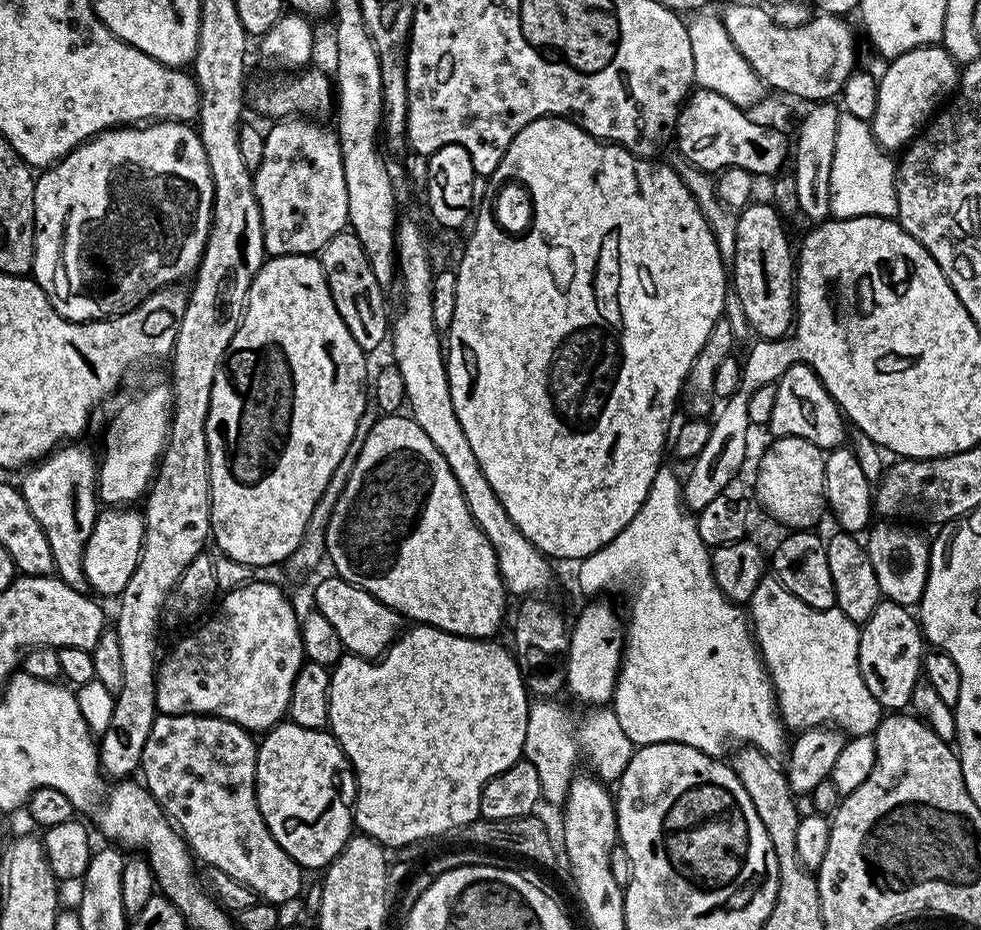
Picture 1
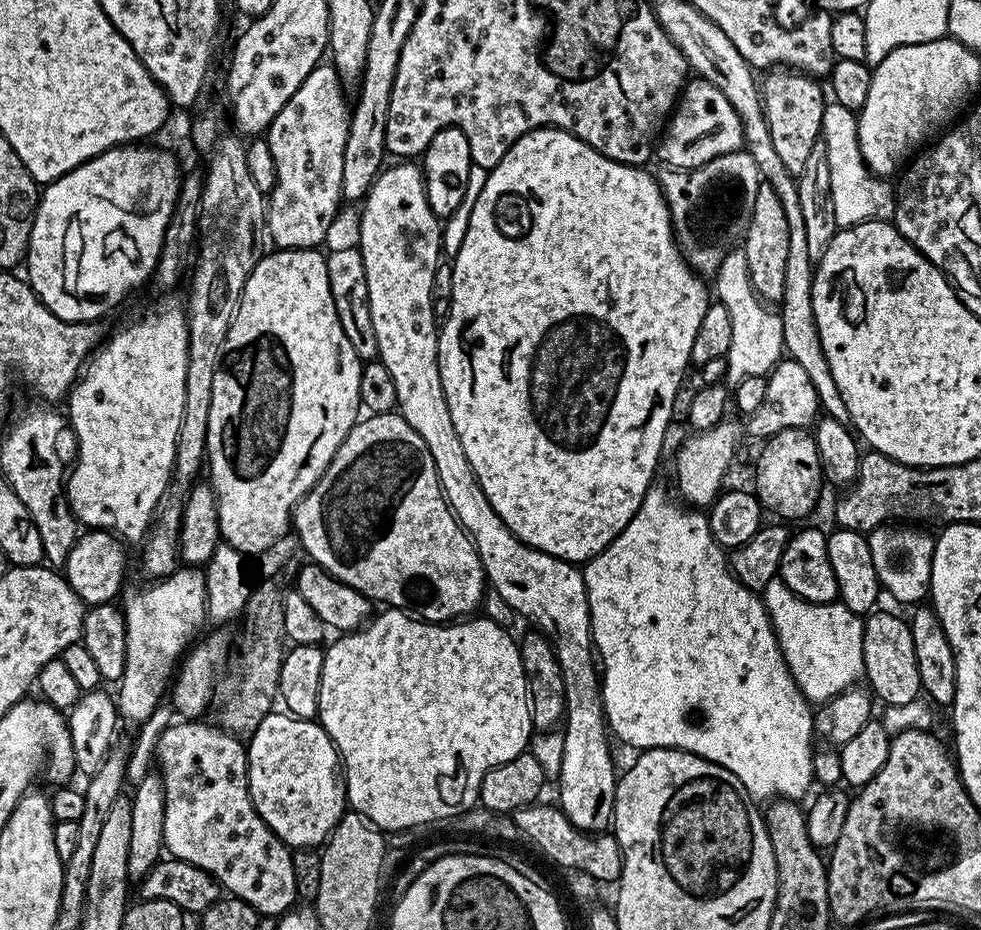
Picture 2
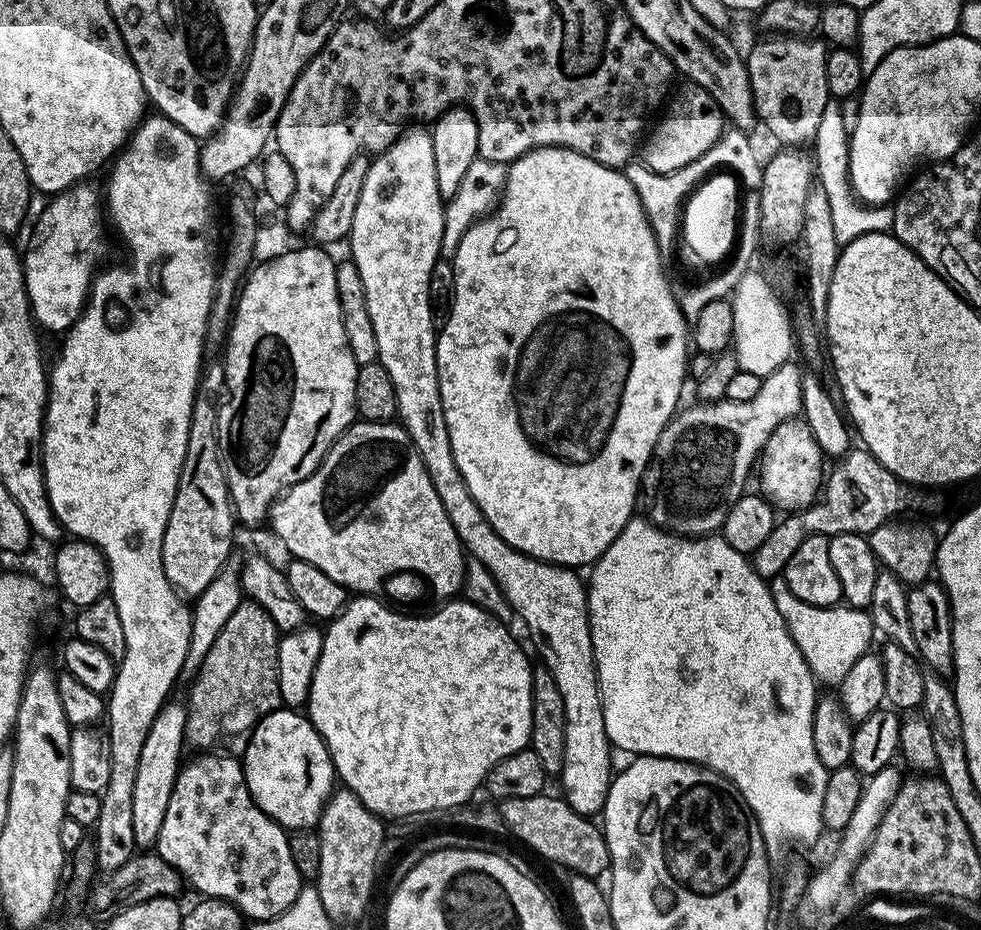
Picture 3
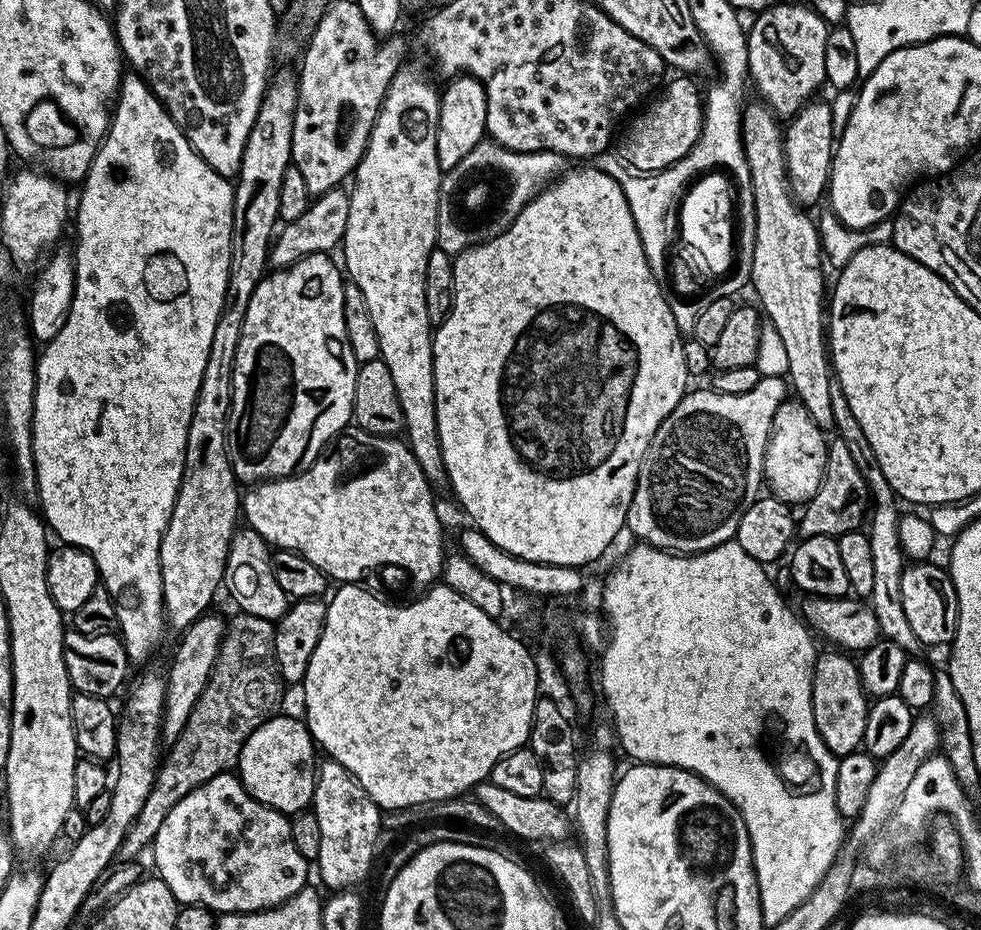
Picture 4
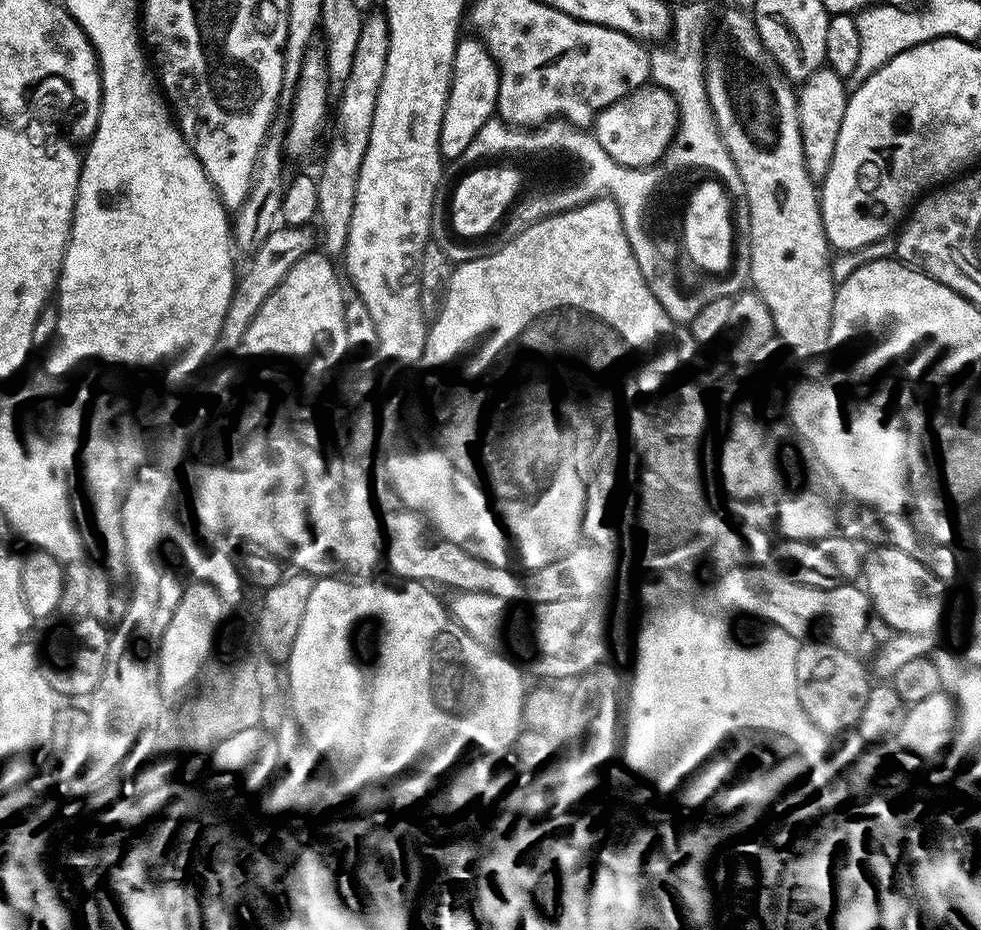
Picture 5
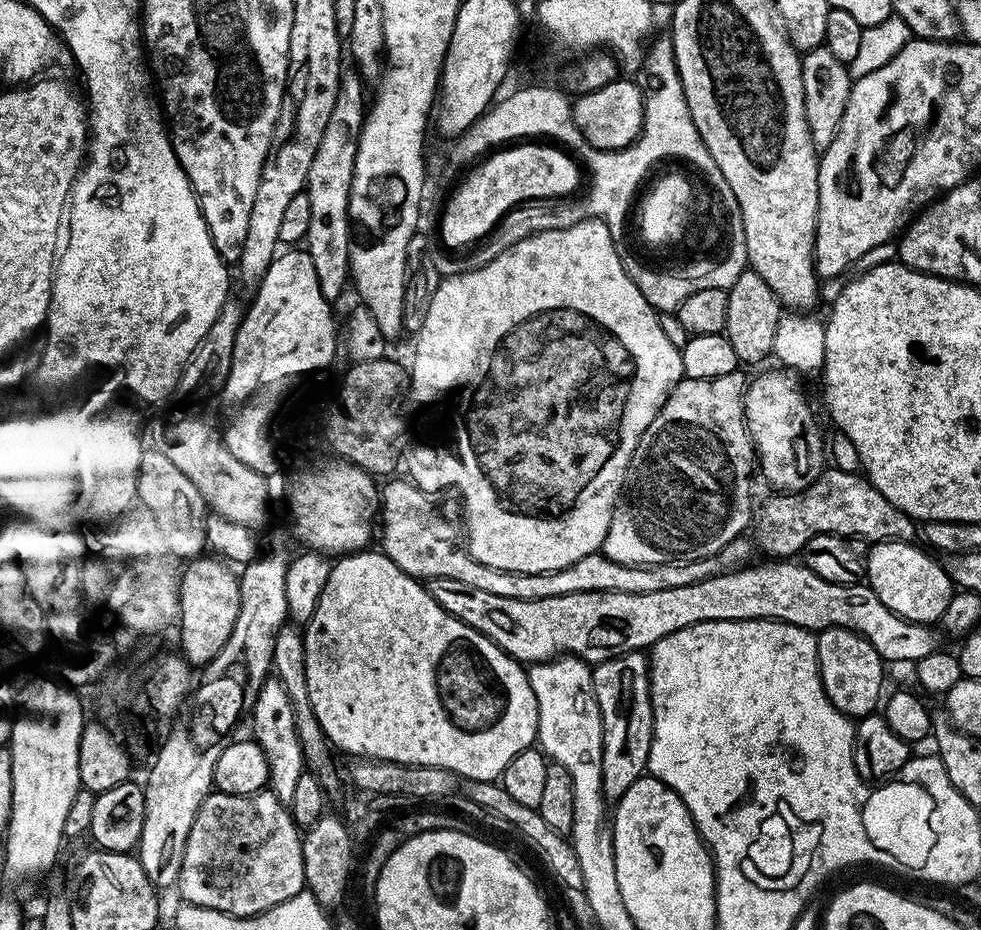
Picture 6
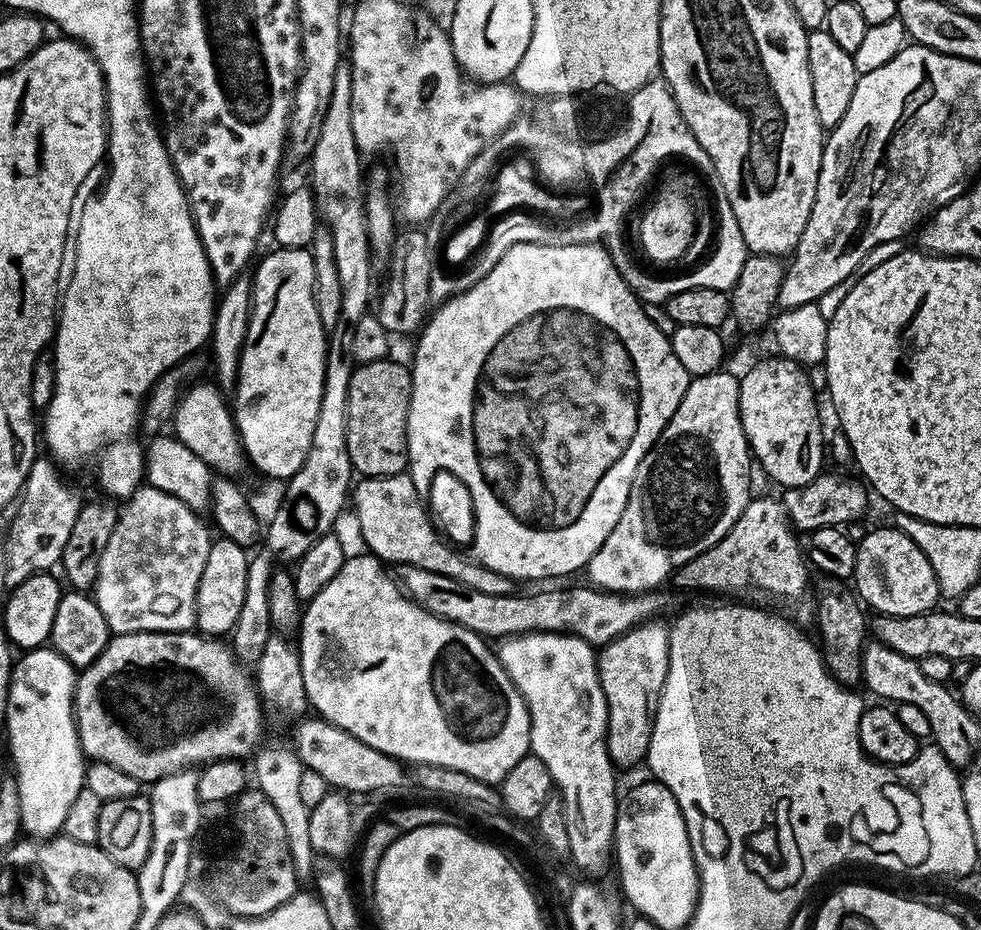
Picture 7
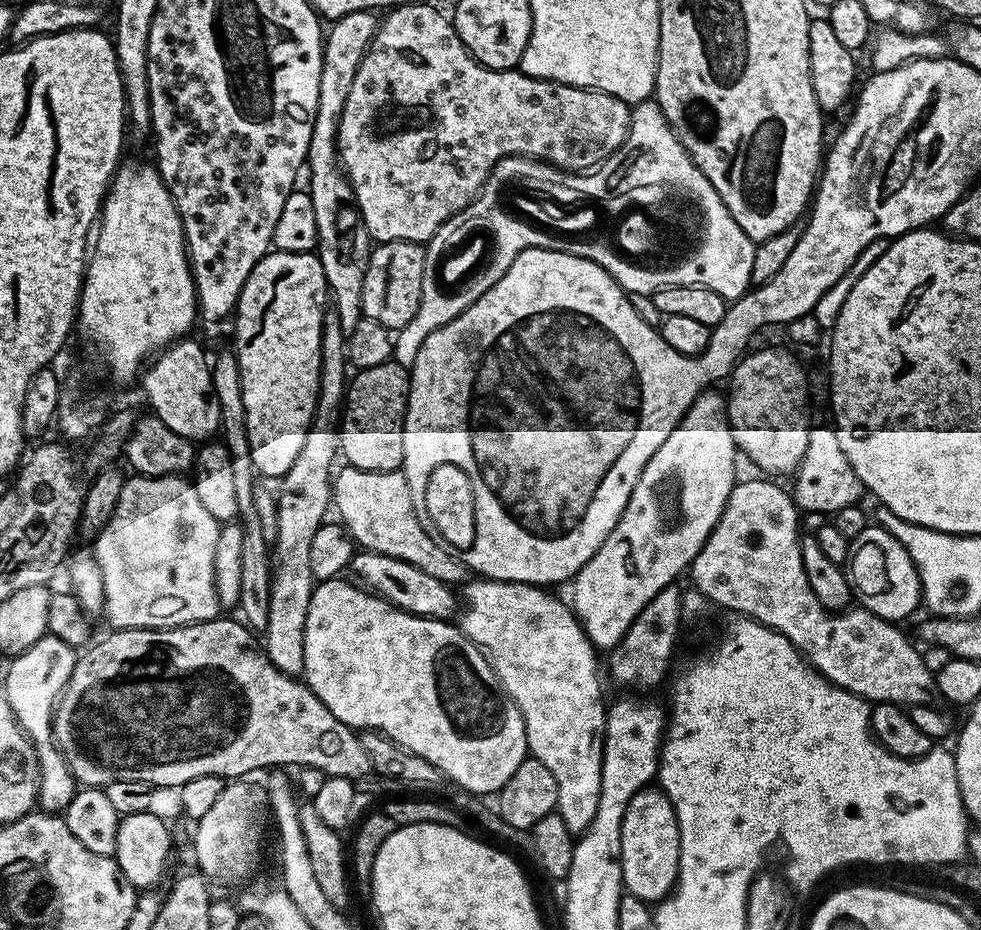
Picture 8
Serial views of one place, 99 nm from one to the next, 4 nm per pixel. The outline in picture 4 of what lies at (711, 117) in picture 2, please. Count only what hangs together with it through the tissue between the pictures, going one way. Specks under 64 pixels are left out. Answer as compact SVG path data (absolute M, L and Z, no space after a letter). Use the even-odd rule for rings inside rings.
M691 75L673 76L672 81L669 79L663 85L659 93L660 100L653 99L643 111L636 114L641 116L631 117L632 125L625 130L624 137L620 140L623 163L637 173L656 173L670 167L682 159L699 140L704 118L701 93L696 93L696 84L692 81L695 79Z

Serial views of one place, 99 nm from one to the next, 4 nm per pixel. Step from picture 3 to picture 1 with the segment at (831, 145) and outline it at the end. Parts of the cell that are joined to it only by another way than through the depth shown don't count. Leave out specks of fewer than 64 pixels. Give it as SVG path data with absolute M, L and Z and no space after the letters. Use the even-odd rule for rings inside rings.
M841 115L838 143L834 146L834 166L830 166L830 206L832 216L849 220L852 216L896 216L897 165L874 138L869 121Z

